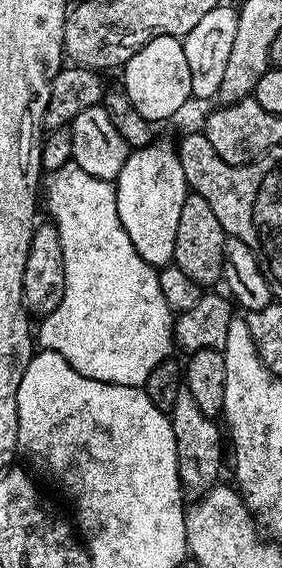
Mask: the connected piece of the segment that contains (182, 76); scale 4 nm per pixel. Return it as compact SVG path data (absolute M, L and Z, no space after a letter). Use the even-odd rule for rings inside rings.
M169 35L154 37L149 43L132 53L131 58L121 66L123 81L121 88L129 95L129 103L146 121L158 123L171 117L186 101L192 100L189 59L185 59L182 40Z

